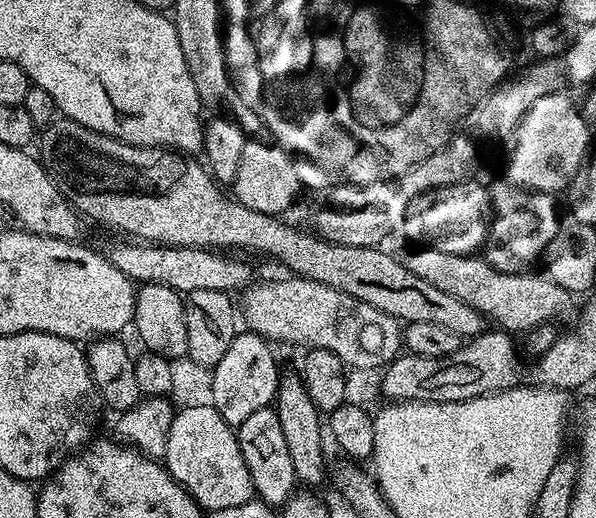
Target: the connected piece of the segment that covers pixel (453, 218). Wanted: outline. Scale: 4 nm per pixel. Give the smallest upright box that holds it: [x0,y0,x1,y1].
[402,179,490,256]

